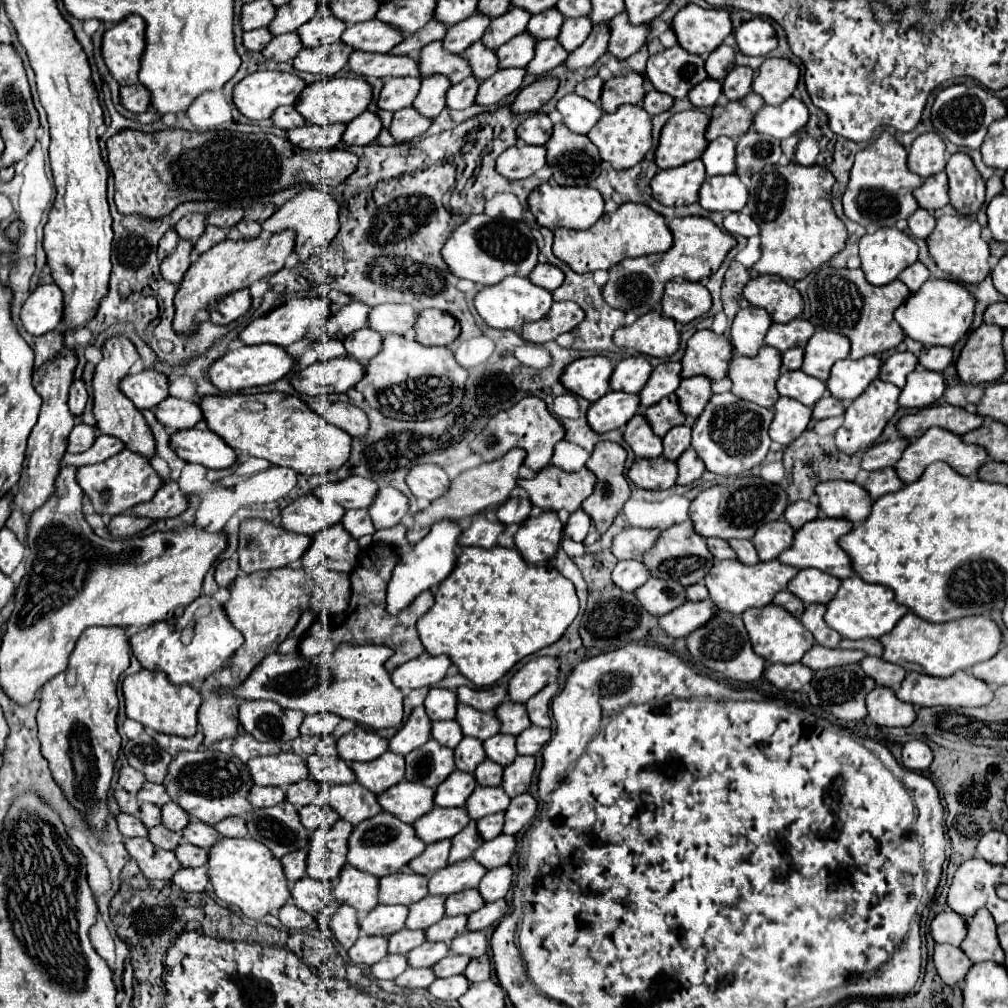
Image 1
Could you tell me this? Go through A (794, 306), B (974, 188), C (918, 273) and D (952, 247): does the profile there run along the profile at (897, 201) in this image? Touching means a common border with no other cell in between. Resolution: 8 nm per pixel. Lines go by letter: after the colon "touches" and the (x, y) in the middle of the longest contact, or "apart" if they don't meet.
A: apart
B: apart
C: apart
D: apart

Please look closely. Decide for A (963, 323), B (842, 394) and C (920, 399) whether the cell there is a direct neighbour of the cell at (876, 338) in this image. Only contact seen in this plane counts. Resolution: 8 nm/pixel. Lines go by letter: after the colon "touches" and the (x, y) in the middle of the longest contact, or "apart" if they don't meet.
A: touches (896, 320)
B: touches (863, 356)
C: apart

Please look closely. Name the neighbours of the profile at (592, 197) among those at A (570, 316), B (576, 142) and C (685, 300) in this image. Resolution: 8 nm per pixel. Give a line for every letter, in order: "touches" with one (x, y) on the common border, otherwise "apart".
A: apart
B: touches (568, 185)
C: apart

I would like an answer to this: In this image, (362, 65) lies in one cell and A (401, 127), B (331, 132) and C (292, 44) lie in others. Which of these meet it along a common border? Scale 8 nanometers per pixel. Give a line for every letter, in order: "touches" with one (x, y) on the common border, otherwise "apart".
A: apart
B: apart
C: apart

